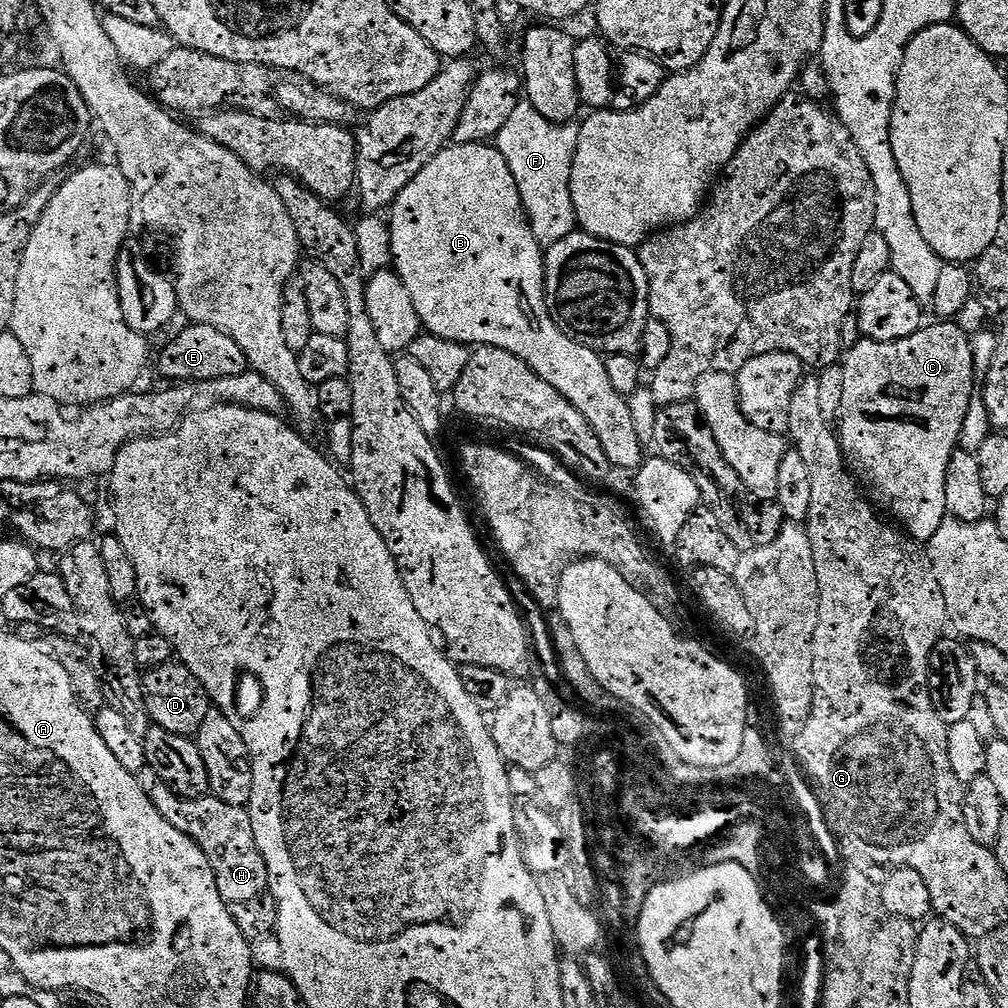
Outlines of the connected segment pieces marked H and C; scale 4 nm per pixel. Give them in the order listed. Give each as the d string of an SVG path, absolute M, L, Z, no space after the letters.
M150 770L139 773L138 779L158 814L162 814L170 826L182 830L182 834L191 838L206 854L216 875L218 894L222 894L229 906L257 900L269 891L268 867L254 842L254 826L245 809L230 806L211 794L199 800L184 800Z
M956 322L924 326L920 330L906 334L892 344L860 342L857 348L843 353L838 437L847 467L862 485L867 499L881 513L896 516L895 523L924 546L938 534L948 516L946 470L950 458L958 450L966 410L970 410L974 398L974 373L970 340L964 337Z

